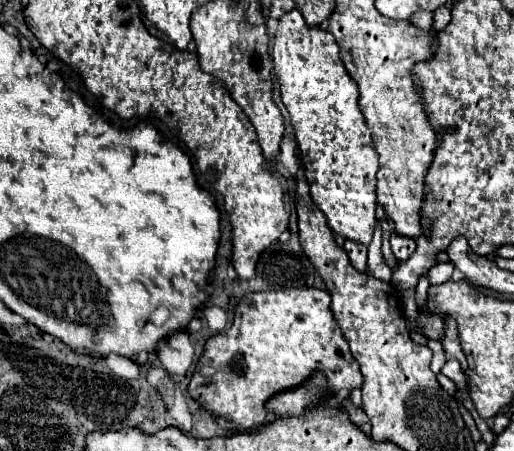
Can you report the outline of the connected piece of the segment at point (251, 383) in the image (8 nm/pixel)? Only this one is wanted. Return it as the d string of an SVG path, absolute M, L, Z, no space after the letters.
M296 287L246 293L234 311L230 329L208 339L188 391L214 415L228 419L240 429L250 429L276 419L276 415L264 407L270 397L304 385L318 371L326 377L328 395L362 387L358 363L330 311L328 291Z

